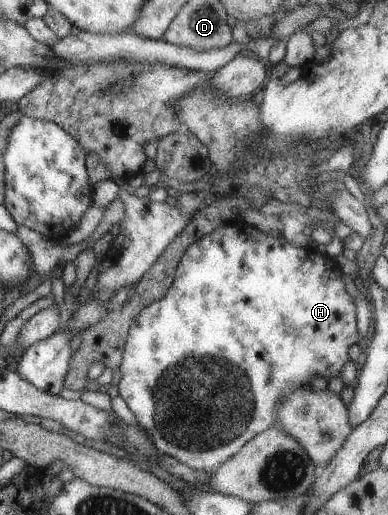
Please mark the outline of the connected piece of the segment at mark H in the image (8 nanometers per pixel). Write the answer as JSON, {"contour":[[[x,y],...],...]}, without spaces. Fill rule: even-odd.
{"contour":[[[242,220],[218,225],[213,231],[204,233],[198,240],[186,247],[177,262],[173,280],[166,292],[155,301],[147,304],[130,324],[122,351],[121,372],[118,380],[118,394],[134,415],[140,429],[148,434],[159,453],[172,456],[192,470],[212,472],[226,462],[245,442],[259,432],[272,426],[277,419],[279,401],[300,386],[309,385],[312,378],[322,376],[328,379],[340,376],[342,365],[348,359],[348,347],[356,343],[356,317],[353,298],[346,293],[342,272],[334,258],[321,250],[309,246],[290,245],[281,236],[270,235]]]}

